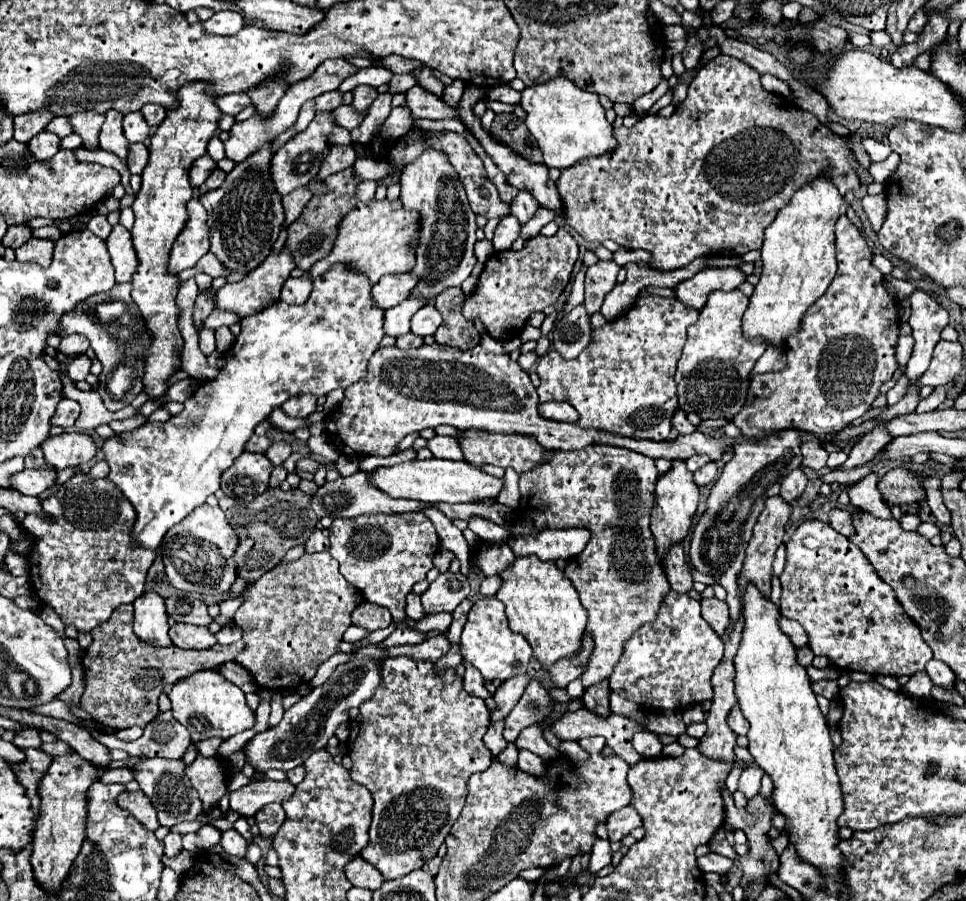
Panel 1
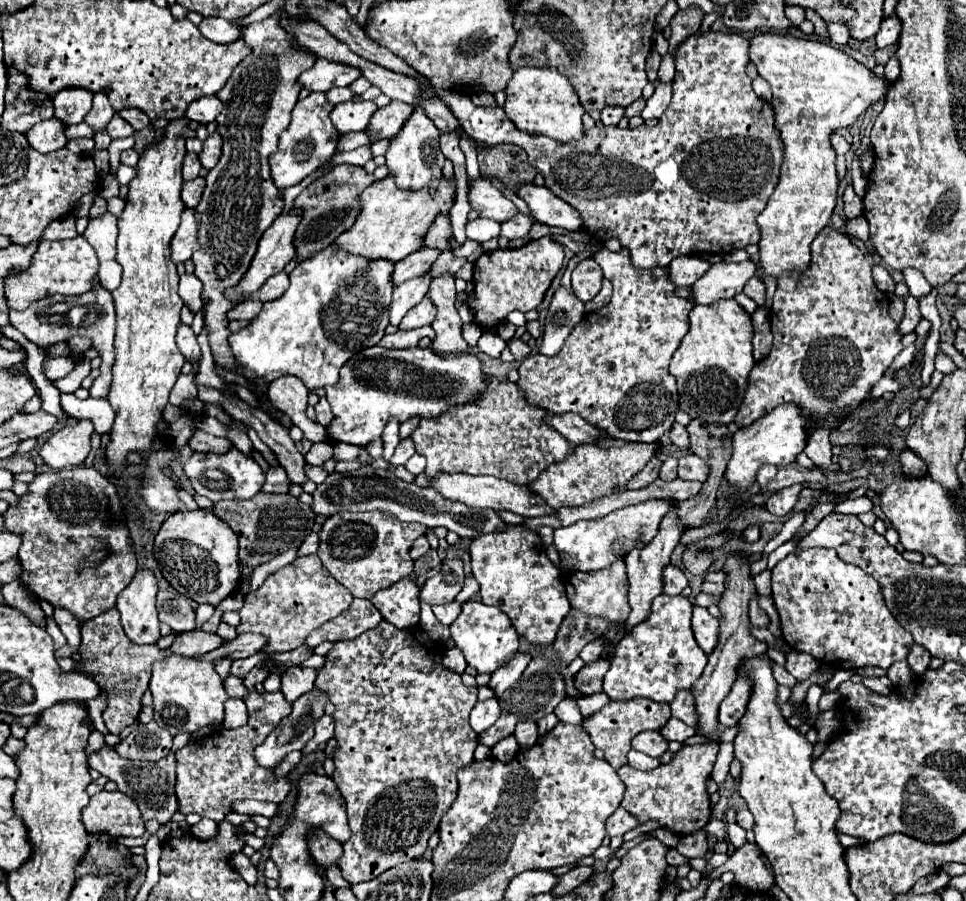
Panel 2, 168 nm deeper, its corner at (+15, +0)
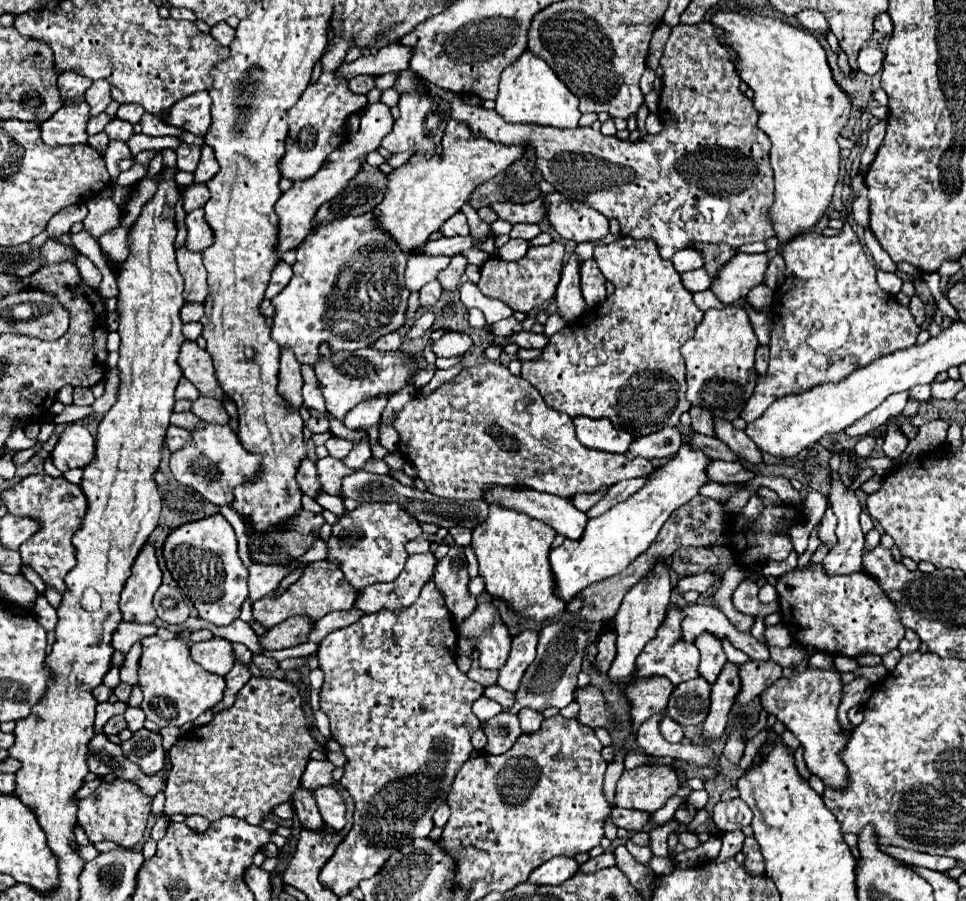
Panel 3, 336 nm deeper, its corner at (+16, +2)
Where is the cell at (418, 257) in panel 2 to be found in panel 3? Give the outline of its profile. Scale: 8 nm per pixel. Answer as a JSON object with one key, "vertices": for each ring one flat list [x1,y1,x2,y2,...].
{"vertices":[[468,234,468,236,452,236,452,238,440,238,440,240,430,240,424,244,424,252,430,254,430,256,440,256,440,254,446,254,446,256,452,256,452,254,460,254,468,248,474,246,474,238]]}

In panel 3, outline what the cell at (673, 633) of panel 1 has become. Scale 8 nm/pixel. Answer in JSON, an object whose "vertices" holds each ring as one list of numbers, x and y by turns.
{"vertices":[[672,606,662,622,662,626,658,628,658,634,654,640,650,640,644,650,640,652,638,660,636,660,636,678,650,678,650,676,666,676,674,686,698,678,698,660,700,660,700,652,696,650,696,646,692,642,684,642,680,638,680,620,682,620,682,612]]}

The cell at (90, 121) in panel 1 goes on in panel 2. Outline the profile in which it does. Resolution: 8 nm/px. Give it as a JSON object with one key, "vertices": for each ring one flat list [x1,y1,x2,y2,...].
{"vertices":[[67,88,61,90,55,98,55,118,63,124,79,124,91,108,91,92,85,88]]}

